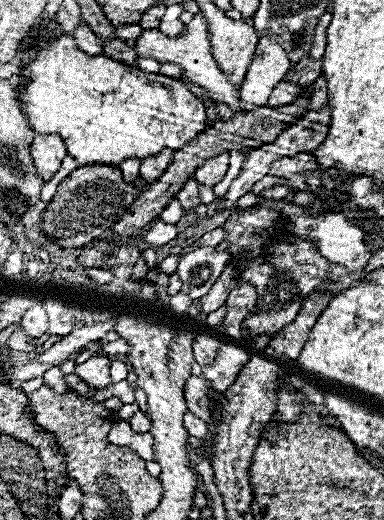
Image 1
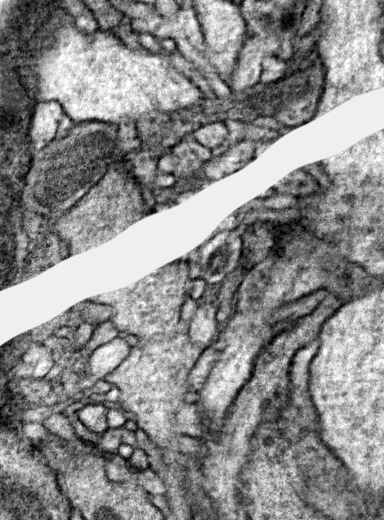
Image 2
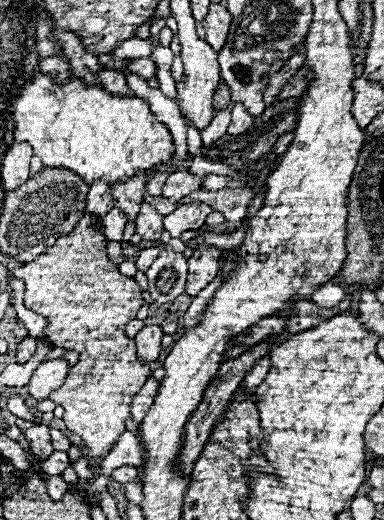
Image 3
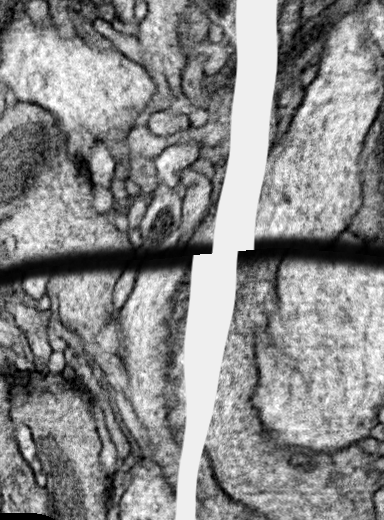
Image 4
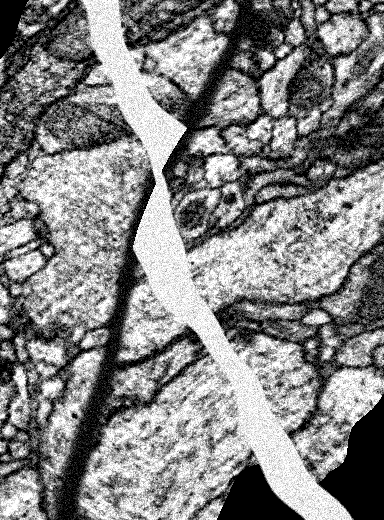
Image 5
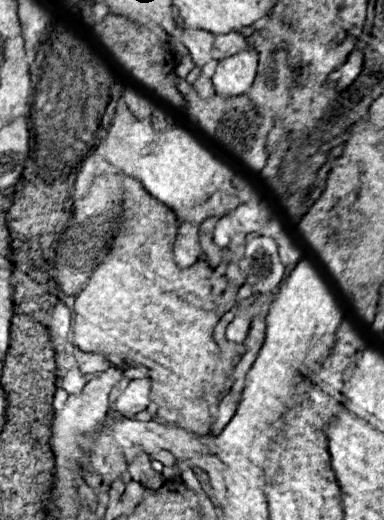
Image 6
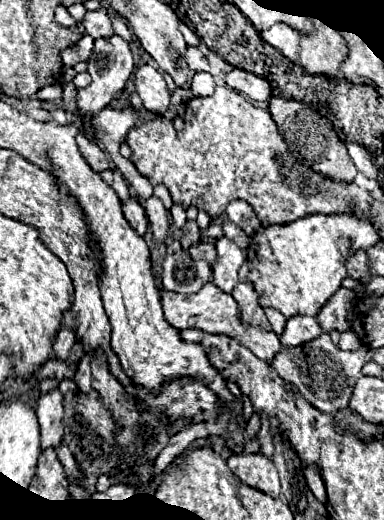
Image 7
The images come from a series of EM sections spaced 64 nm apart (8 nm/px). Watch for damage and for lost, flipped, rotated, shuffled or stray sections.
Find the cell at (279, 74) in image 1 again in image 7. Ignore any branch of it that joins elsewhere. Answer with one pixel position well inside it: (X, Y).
(214, 311)

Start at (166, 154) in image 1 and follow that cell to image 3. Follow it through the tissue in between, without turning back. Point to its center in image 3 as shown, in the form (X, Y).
(130, 196)

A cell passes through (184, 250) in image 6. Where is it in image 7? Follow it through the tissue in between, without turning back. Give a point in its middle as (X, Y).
(240, 214)

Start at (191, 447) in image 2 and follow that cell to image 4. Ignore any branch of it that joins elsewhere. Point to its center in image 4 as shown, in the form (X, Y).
(107, 364)

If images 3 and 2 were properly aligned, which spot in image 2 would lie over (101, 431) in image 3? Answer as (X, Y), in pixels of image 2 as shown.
(155, 405)

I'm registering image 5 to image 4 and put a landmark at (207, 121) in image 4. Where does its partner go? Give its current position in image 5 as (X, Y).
(272, 162)

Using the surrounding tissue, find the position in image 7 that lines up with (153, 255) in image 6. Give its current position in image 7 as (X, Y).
(255, 186)

